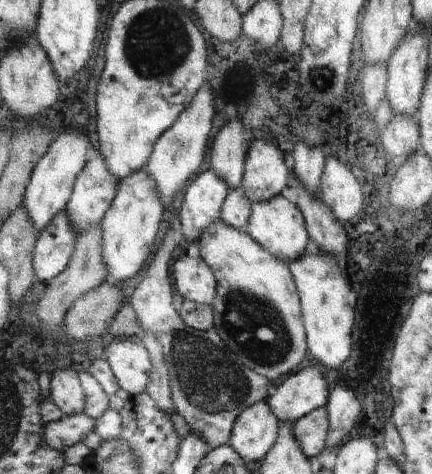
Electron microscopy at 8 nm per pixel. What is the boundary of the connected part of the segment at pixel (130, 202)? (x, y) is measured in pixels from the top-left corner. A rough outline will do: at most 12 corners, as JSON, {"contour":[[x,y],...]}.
{"contour":[[147,165],[117,184],[101,221],[116,284],[161,241],[166,210]]}

